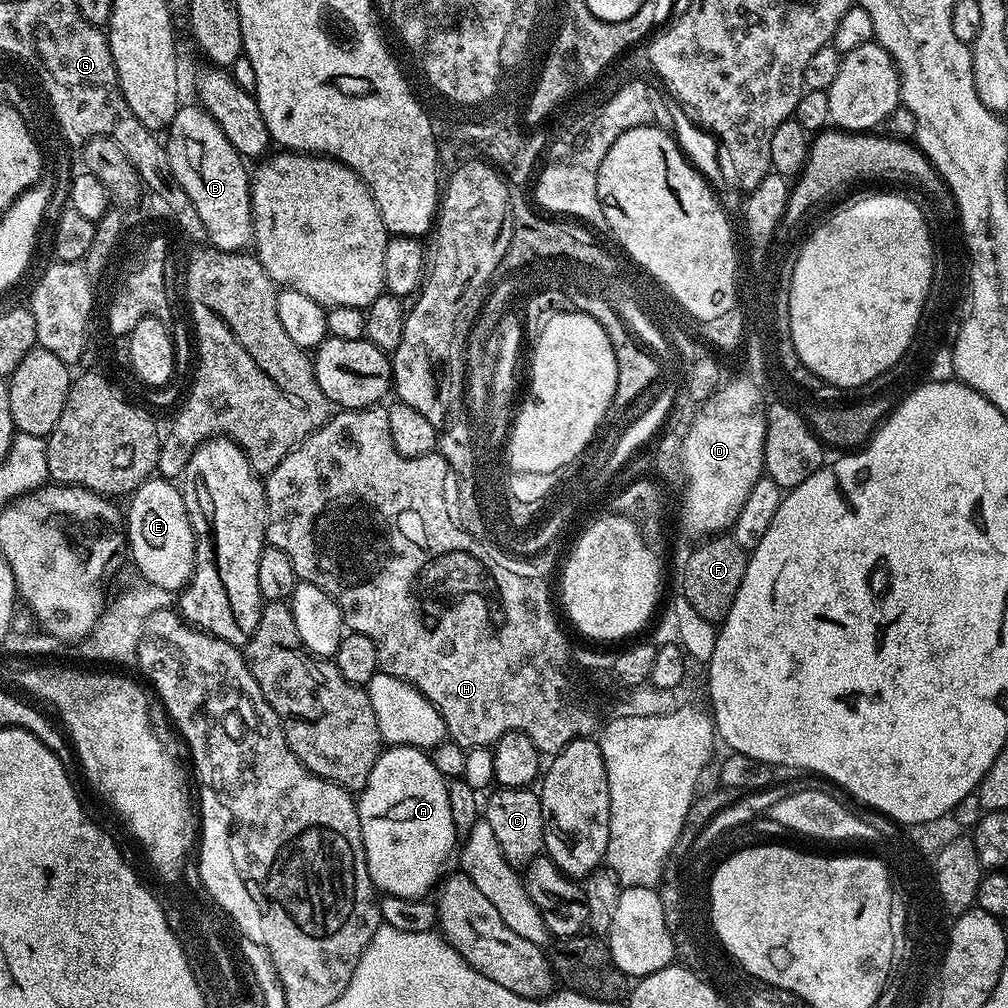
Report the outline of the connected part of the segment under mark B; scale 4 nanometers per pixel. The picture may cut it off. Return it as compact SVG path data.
M185 103L180 107L174 114L174 122L166 130L170 170L174 178L178 178L182 190L190 194L190 202L194 202L194 210L198 210L198 218L202 218L202 229L205 233L208 232L209 238L212 239L211 247L221 252L239 252L247 249L254 240L250 172L244 169L245 157L241 156L238 150L234 150L234 146L230 146L230 138L222 134L218 122L214 122L214 118L203 106L193 104Z

